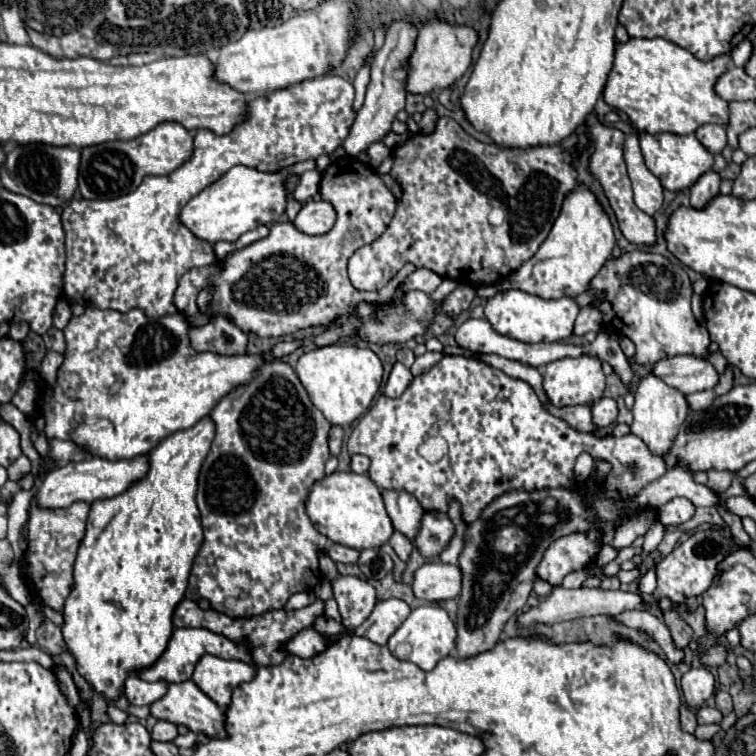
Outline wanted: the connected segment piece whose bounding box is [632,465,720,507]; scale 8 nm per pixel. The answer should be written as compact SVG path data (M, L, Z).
M674 465L660 477L660 481L652 481L652 485L646 485L638 495L632 505L648 505L648 507L662 507L674 497L686 497L690 499L696 507L704 505L716 505L720 499L706 487L698 485L686 469L680 469Z

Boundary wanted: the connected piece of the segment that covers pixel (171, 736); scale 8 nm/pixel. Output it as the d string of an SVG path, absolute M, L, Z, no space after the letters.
M156 721L154 729L152 729L152 739L154 741L174 741L178 735L176 725L170 721Z

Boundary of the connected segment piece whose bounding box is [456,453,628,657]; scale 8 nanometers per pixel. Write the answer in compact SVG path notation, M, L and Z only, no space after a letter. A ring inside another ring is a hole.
M582 453L576 459L574 473L576 473L576 489L536 489L536 491L512 491L496 497L484 513L472 525L466 525L464 535L464 547L458 559L458 567L462 571L462 593L458 599L458 611L456 611L456 649L460 657L472 657L478 653L484 653L492 649L500 637L502 627L506 621L516 615L524 605L532 591L532 585L536 581L536 565L540 565L540 557L544 557L544 551L556 537L566 537L568 533L584 533L584 529L600 529L600 545L610 545L616 525L616 517L622 517L626 513L624 505L628 501L622 499L610 499L610 497L596 497L596 487L590 485L590 461L594 461L588 453ZM544 499L556 499L556 509L552 519L542 519L542 503Z

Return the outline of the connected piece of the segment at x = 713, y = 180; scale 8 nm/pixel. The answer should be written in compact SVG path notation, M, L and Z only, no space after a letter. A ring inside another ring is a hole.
M706 171L692 187L690 187L690 191L692 191L692 197L690 197L690 205L692 207L696 207L696 209L700 209L700 207L704 207L712 197L716 197L718 195L718 189L720 189L720 175L716 173L716 171Z

